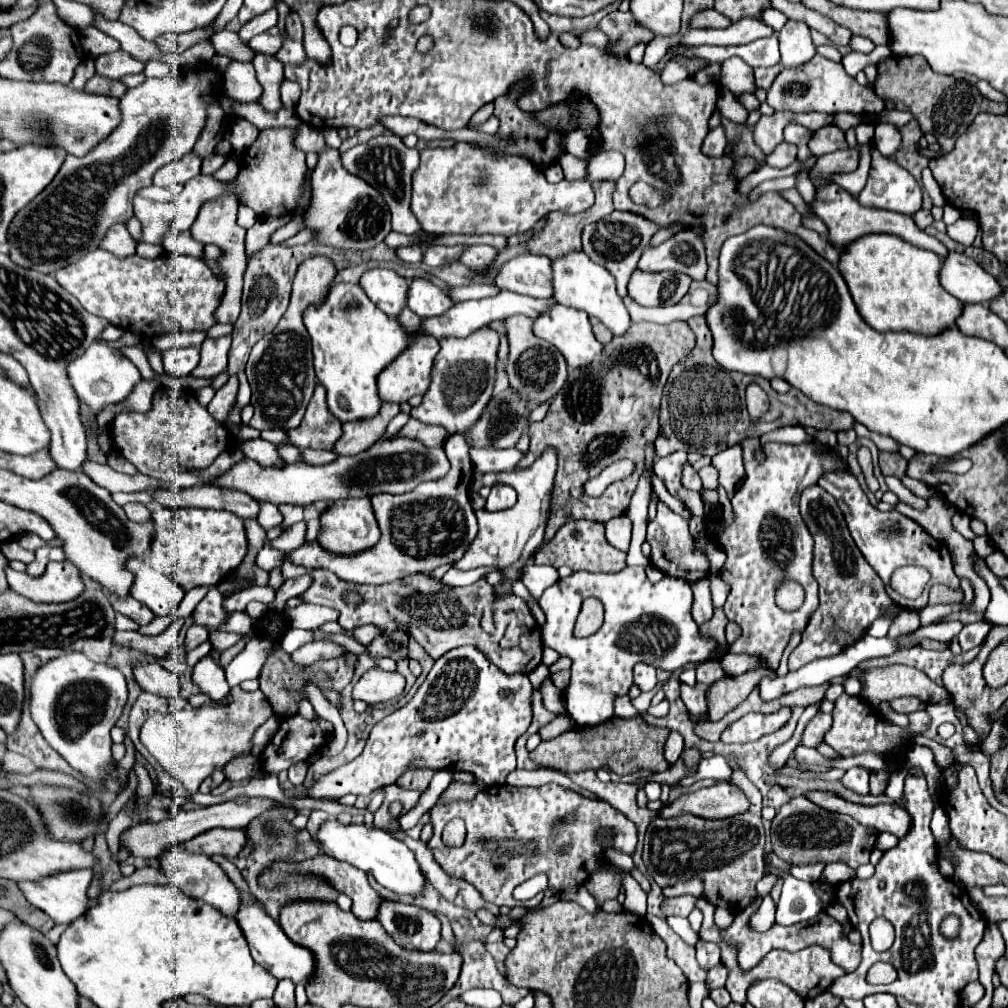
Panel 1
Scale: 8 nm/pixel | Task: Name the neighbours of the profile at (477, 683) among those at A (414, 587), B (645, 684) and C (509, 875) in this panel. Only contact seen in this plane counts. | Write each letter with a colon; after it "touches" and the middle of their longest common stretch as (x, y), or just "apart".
A: touches (485, 657)
B: apart
C: touches (496, 784)

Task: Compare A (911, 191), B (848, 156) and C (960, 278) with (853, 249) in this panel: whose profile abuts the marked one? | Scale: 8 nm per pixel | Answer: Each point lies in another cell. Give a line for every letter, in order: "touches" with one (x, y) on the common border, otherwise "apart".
A: apart
B: apart
C: touches (943, 287)

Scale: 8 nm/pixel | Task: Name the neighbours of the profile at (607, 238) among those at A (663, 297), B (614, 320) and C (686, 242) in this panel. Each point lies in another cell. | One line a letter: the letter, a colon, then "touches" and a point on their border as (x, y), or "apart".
A: touches (628, 281)
B: touches (607, 271)
C: touches (640, 256)

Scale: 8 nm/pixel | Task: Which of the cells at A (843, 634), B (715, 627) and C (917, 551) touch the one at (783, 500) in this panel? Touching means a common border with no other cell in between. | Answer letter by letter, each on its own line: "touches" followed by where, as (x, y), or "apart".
A: touches (812, 553)
B: touches (725, 613)
C: touches (821, 454)

